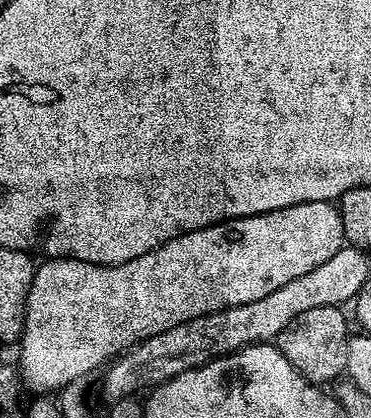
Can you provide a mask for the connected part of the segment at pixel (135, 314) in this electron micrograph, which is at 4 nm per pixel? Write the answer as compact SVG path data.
M311 201L310 203L300 203L299 205L291 205L287 209L279 209L278 211L272 211L271 213L263 213L262 215L248 215L242 219L227 219L224 223L212 223L209 227L203 229L195 229L191 233L183 233L179 237L175 237L171 241L167 241L163 245L159 245L151 253L143 253L143 257L135 257L131 261L126 263L112 263L110 267L107 265L99 265L98 263L88 263L87 261L79 261L78 259L62 259L60 257L49 257L44 260L45 263L36 268L33 272L33 281L31 283L31 289L28 293L27 309L25 310L25 324L21 330L21 337L19 340L19 348L21 347L21 371L19 367L19 379L26 383L27 386L33 390L33 393L57 393L61 388L71 385L71 381L79 381L89 377L96 367L104 368L110 361L118 358L122 353L130 350L134 345L141 342L142 339L149 338L150 335L158 335L163 333L167 329L171 329L175 325L179 325L183 321L191 321L195 317L203 317L207 313L215 313L216 311L222 311L223 309L231 309L235 305L251 305L251 301L259 301L263 297L267 297L267 293L275 293L275 289L279 289L283 285L287 285L289 281L295 281L297 277L303 277L305 273L311 273L313 269L319 269L319 265L323 265L325 261L330 260L331 257L335 257L335 253L339 253L339 249L346 246L347 240L345 238L345 230L343 229L343 221L341 220L340 210L332 202L324 203L323 201Z

